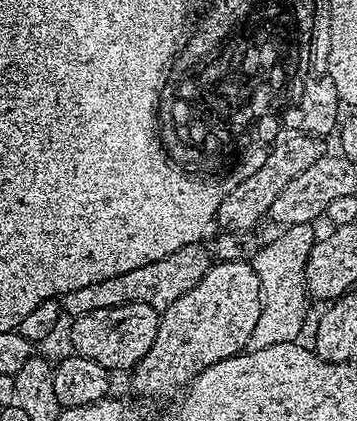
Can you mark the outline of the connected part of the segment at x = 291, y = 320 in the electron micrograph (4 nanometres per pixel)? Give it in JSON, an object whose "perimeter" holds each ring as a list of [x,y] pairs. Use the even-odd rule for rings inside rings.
{"perimeter":[[[299,225],[284,229],[272,242],[263,244],[250,264],[258,275],[260,284],[260,314],[258,323],[248,340],[248,349],[262,351],[262,347],[274,347],[274,343],[290,343],[299,338],[308,317],[308,288],[306,287],[306,263],[310,251],[316,246],[318,233],[312,225]]]}

